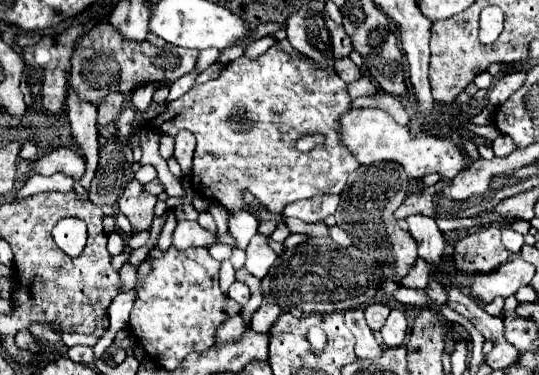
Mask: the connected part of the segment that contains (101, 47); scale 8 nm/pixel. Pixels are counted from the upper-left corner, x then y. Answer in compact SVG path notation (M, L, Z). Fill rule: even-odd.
M99 22L87 34L83 34L81 42L75 48L75 54L71 58L69 88L73 88L81 100L99 106L109 96L109 92L131 94L135 88L147 84L167 86L173 80L191 72L197 64L197 58L199 52L179 48L173 44L157 48L147 40L125 40L125 36L117 28L113 28L113 24Z

